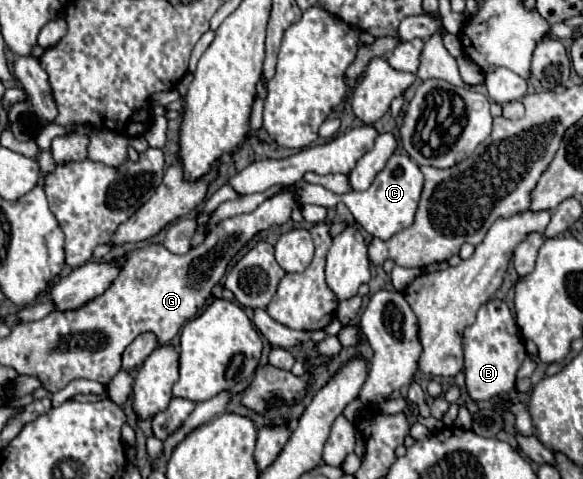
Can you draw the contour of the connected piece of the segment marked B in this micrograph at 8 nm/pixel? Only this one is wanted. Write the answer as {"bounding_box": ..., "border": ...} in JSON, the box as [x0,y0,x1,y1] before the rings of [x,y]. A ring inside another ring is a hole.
{"bounding_box":[463,300,527,400],"border":[[[489,300],[477,312],[477,320],[463,332],[465,352],[465,384],[473,400],[491,400],[507,396],[515,388],[515,376],[527,352],[515,318],[503,300]]]}

